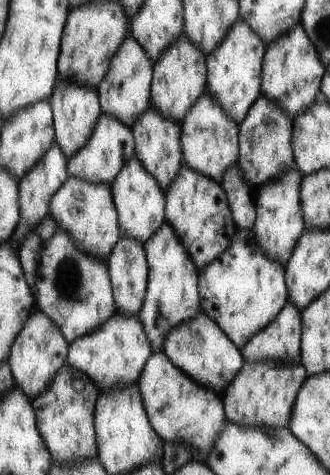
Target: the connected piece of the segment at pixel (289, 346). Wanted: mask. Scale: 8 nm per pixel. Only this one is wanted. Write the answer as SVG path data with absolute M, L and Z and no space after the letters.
M287 298L286 306L276 314L276 318L258 334L254 334L244 348L239 348L245 362L256 360L282 360L290 364L301 362L301 312L292 304L294 302Z

